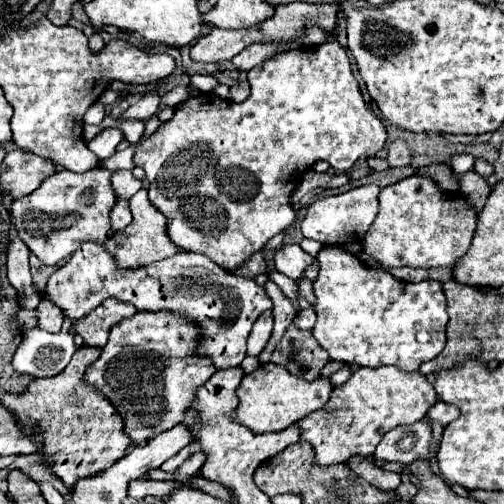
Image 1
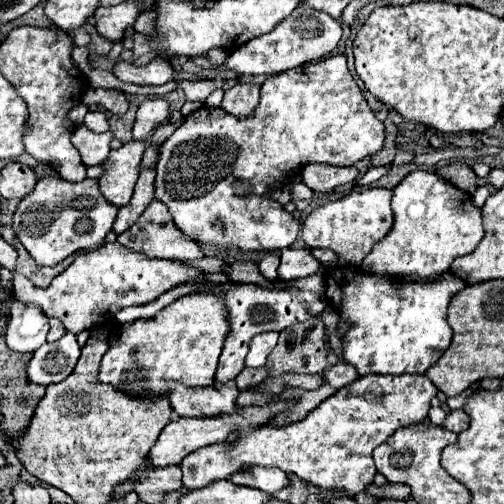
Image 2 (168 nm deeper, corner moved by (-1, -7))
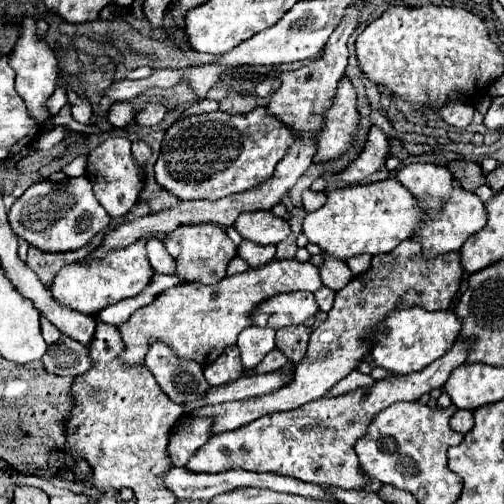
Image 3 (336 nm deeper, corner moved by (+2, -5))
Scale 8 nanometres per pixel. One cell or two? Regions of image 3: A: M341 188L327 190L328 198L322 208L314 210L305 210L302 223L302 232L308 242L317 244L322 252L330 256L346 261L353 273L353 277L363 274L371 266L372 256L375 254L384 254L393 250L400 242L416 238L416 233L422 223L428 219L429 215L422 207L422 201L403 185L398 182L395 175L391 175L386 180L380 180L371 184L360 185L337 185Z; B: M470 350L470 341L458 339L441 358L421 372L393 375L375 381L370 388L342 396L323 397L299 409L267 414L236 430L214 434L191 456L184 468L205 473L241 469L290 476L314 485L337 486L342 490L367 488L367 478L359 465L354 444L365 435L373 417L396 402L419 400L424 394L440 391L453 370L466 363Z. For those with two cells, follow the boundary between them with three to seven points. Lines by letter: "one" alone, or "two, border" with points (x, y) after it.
A: two, border (371, 257), (368, 253), (358, 253), (355, 256), (351, 256), (347, 261)
B: one

